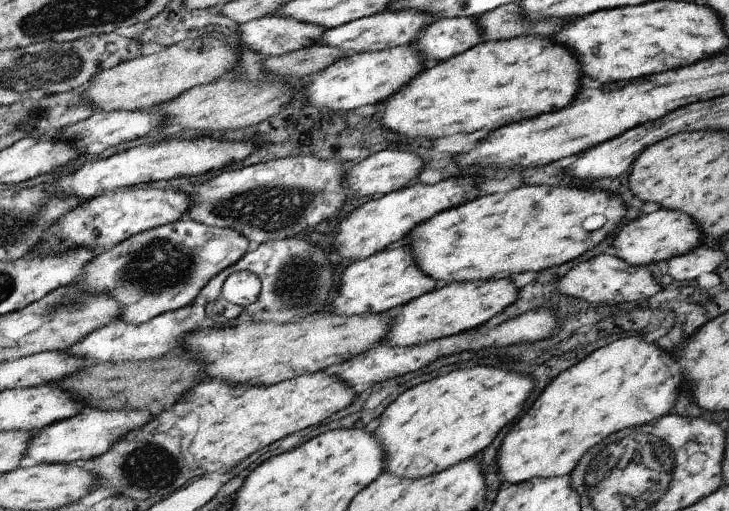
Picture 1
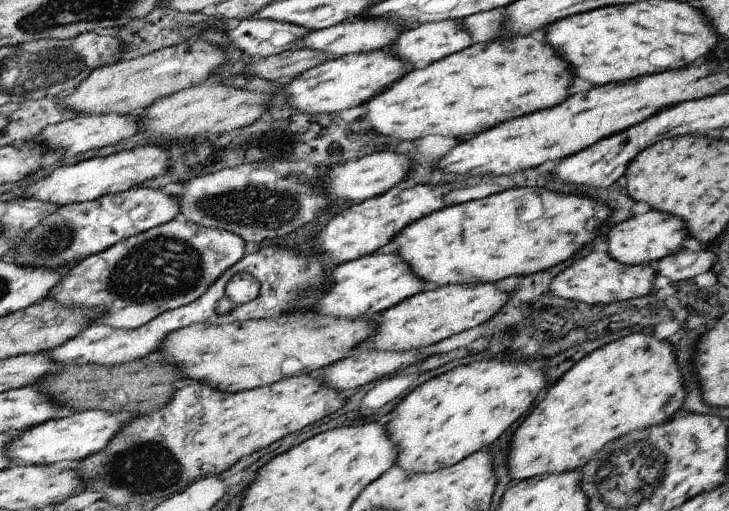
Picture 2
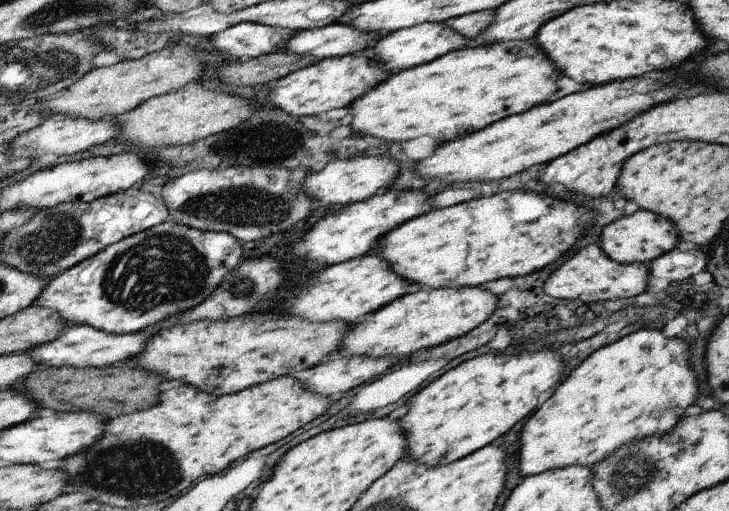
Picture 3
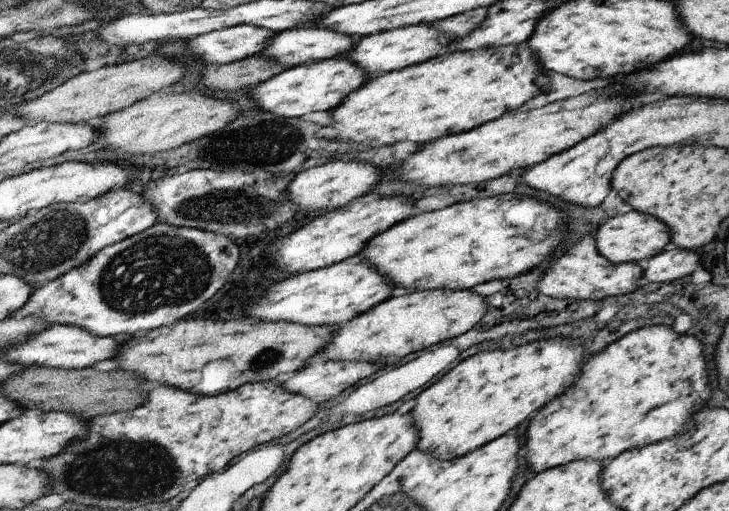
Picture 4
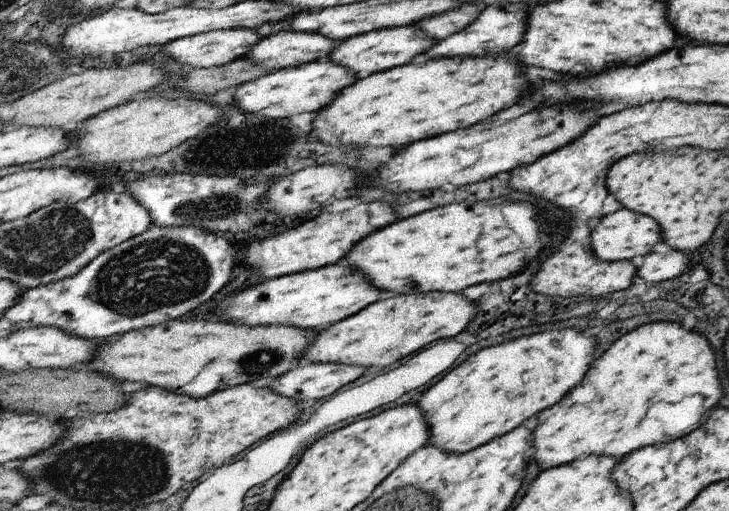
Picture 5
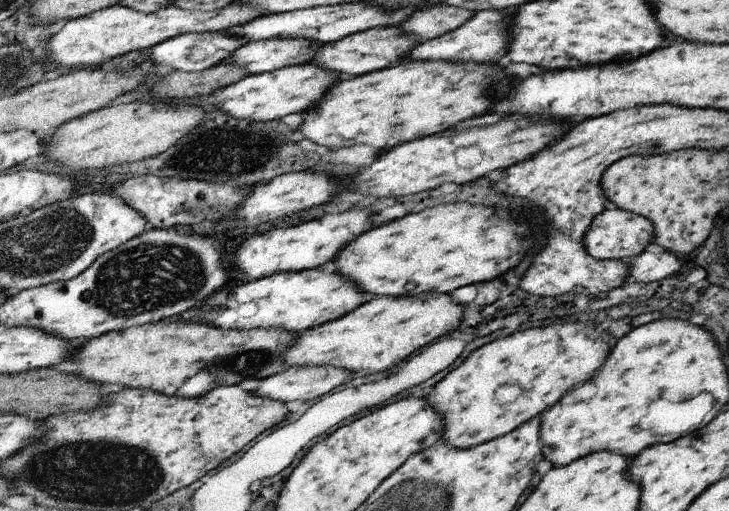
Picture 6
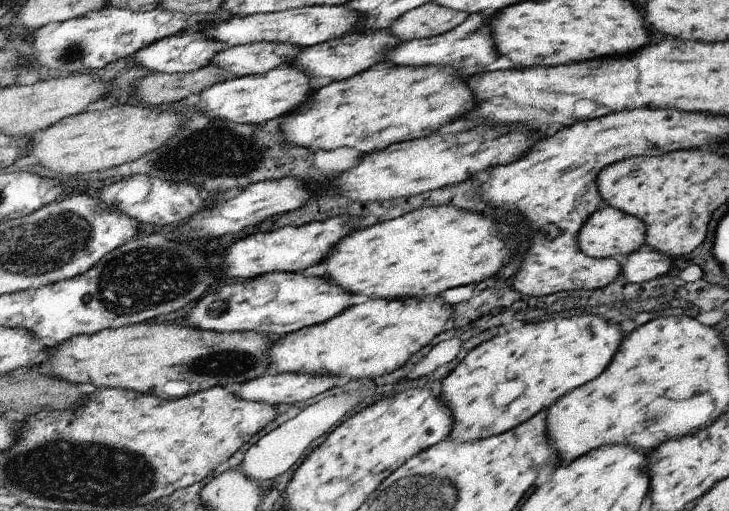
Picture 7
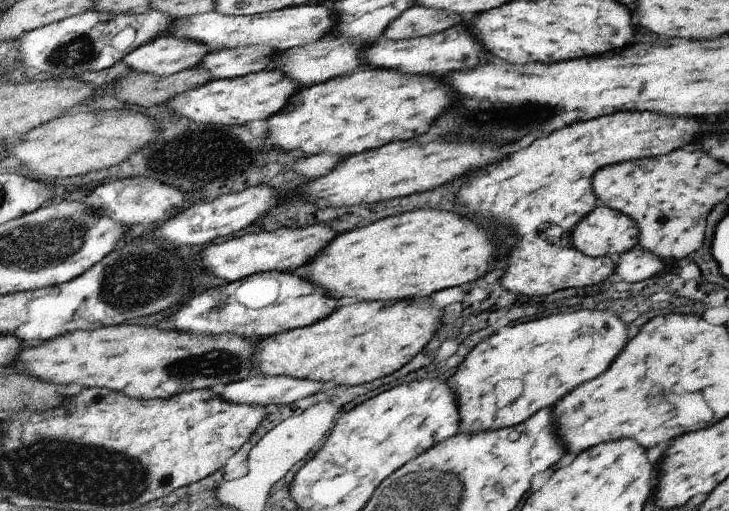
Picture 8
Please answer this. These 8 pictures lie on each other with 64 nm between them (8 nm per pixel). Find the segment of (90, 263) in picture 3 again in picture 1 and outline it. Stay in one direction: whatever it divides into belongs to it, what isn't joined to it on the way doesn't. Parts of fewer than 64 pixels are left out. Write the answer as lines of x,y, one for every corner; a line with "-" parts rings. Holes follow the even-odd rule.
182,218
158,228
145,230
136,237
127,238
113,246
113,249
96,252
96,256
81,270
81,275
73,280
73,284
80,286
85,292
101,292
111,296
115,302
121,304
121,317
117,318
117,321
140,325
159,314
172,312
193,302
201,288
206,286
213,276
232,266
246,254
247,244
248,240
235,230
205,226

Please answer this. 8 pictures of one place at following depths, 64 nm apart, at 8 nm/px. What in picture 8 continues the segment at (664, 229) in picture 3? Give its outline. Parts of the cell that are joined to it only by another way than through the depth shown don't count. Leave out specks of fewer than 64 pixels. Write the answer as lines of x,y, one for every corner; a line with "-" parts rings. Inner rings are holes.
598,206
573,227
570,239
575,250
585,256
608,257
638,246
638,228
618,210

